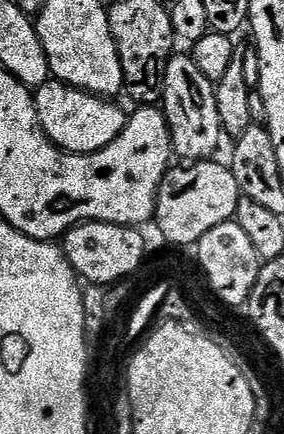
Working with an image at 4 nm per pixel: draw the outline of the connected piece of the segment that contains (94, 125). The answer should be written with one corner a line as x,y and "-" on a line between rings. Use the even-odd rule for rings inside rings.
49,80
44,85
35,87
34,97
36,99
38,120
42,124
46,136
55,146
59,146
62,150
67,150
70,154
93,154
98,152
102,148
109,146
124,131
126,114
123,114
115,106
115,101
101,98
99,94
88,94
84,90
75,90
64,82

